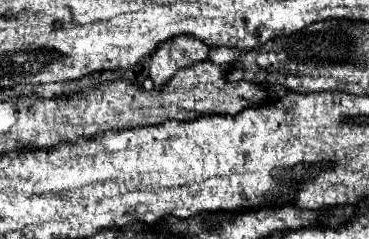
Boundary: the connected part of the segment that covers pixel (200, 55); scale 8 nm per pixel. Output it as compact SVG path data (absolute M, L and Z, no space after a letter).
M180 35L178 39L166 41L150 59L150 79L154 81L154 87L164 89L180 69L206 61L208 51L210 47L200 43L200 39L192 39L192 35Z

